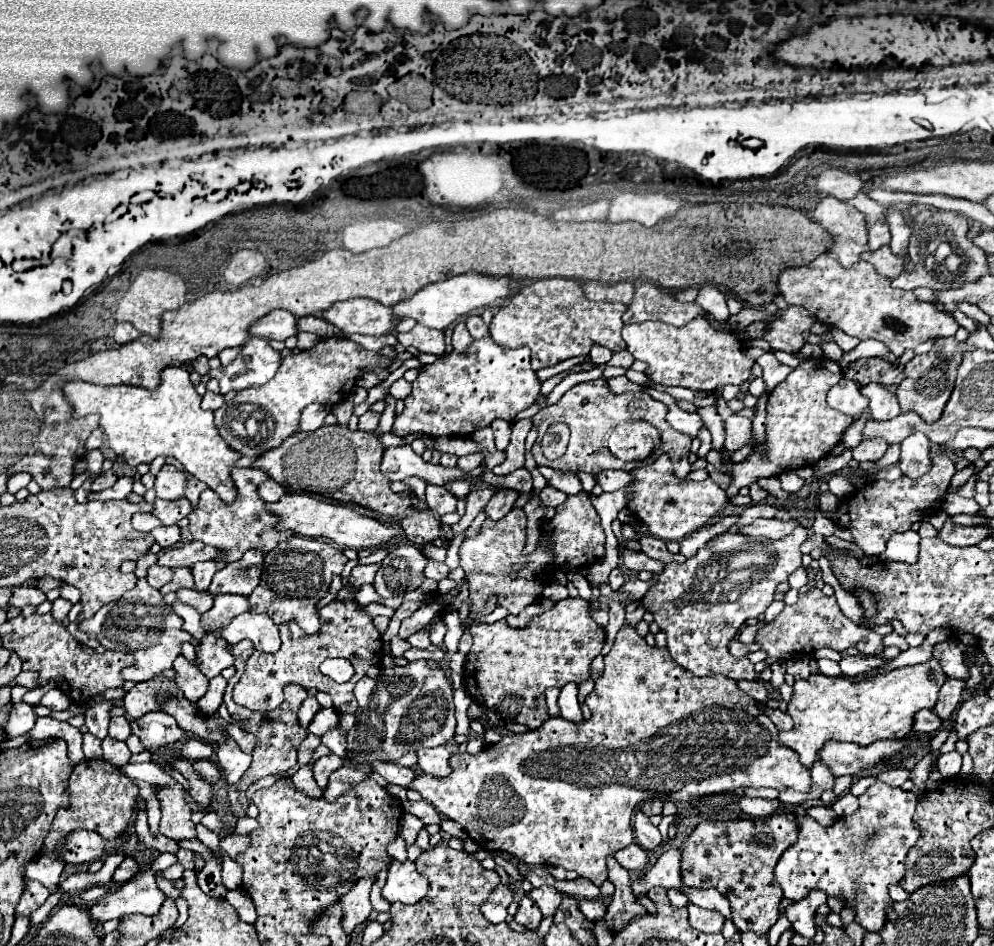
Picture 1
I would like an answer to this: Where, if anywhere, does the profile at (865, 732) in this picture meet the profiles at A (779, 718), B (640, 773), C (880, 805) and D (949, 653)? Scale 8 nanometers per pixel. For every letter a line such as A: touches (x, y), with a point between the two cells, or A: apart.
A: touches (792, 722)
B: touches (793, 751)
C: apart
D: touches (940, 667)

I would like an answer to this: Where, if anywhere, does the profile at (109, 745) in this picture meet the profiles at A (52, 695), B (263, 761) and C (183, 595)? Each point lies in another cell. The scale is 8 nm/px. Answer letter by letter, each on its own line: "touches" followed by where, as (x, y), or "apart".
A: apart
B: apart
C: apart

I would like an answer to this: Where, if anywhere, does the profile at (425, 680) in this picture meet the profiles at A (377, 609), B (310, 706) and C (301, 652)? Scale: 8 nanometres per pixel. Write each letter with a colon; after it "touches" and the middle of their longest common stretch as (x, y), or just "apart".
A: apart
B: apart
C: touches (357, 682)

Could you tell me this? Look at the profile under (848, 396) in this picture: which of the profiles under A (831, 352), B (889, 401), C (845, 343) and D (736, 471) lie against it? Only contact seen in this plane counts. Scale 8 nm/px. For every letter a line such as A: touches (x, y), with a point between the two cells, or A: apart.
A: apart
B: touches (866, 398)
C: apart
D: touches (835, 408)

